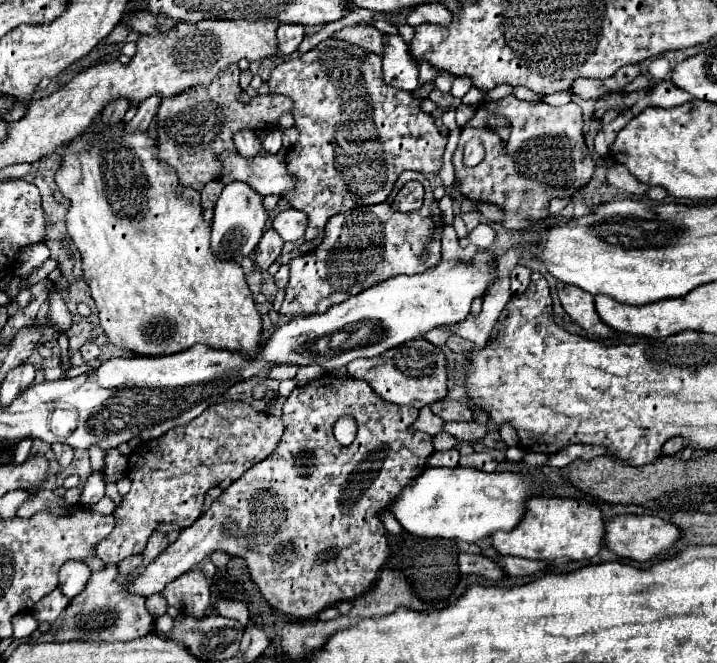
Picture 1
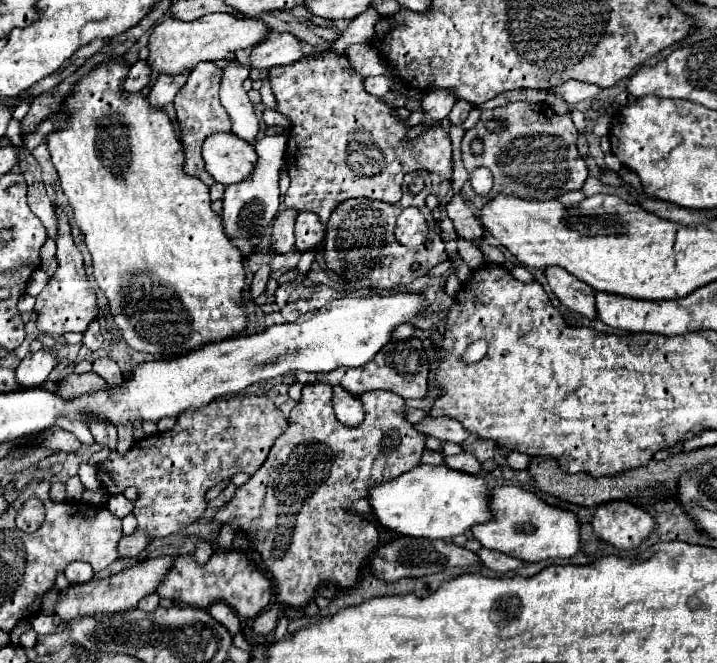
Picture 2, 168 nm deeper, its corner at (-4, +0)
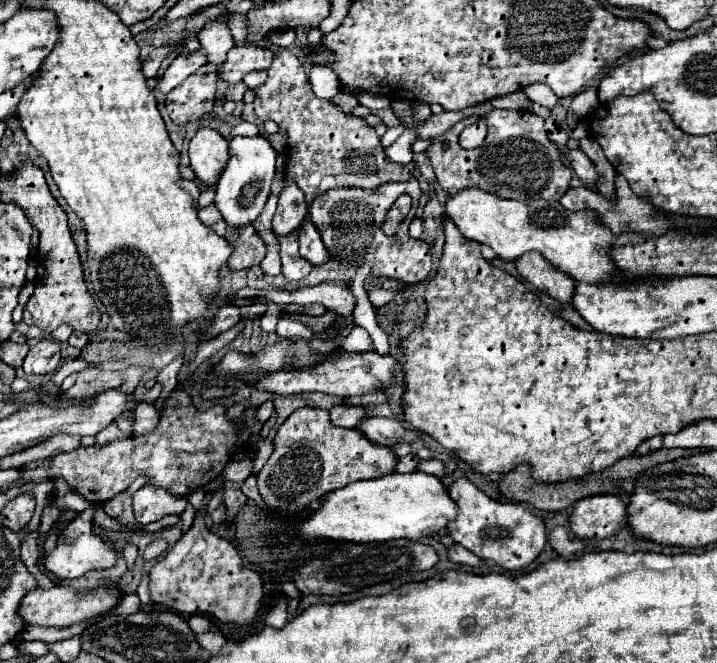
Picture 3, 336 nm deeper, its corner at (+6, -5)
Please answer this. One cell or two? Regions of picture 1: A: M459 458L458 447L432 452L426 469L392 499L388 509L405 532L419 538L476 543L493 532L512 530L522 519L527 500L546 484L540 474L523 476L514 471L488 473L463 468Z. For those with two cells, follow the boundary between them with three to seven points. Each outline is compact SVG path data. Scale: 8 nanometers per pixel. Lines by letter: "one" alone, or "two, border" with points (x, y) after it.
A: two, border (458, 466), (442, 466), (427, 467)

